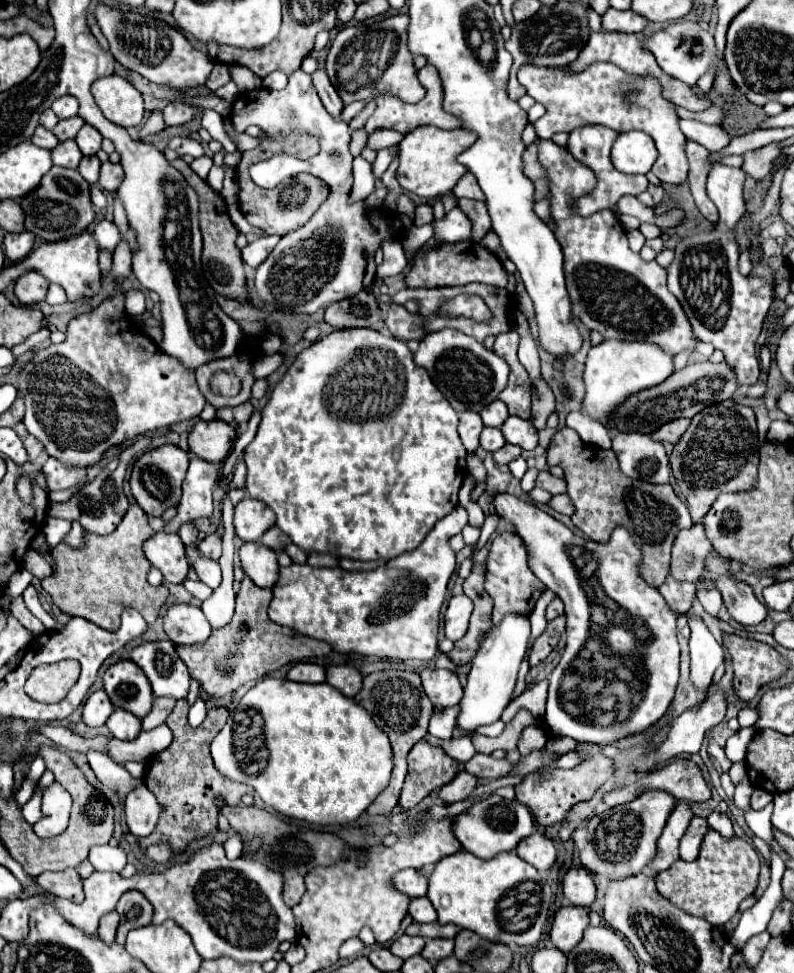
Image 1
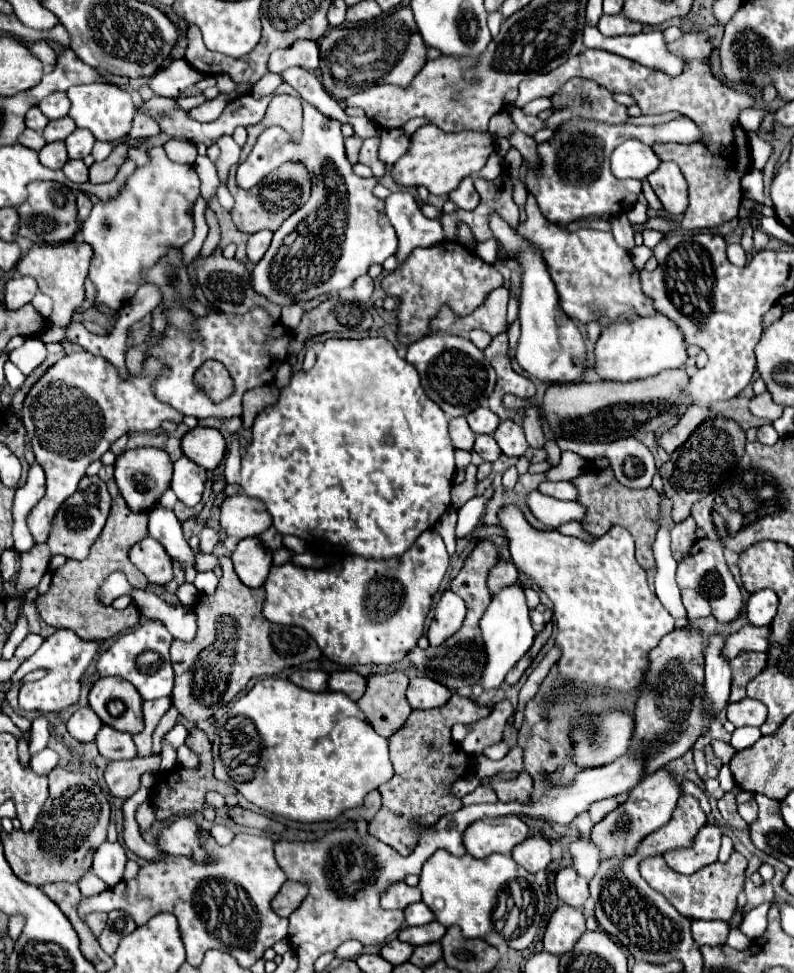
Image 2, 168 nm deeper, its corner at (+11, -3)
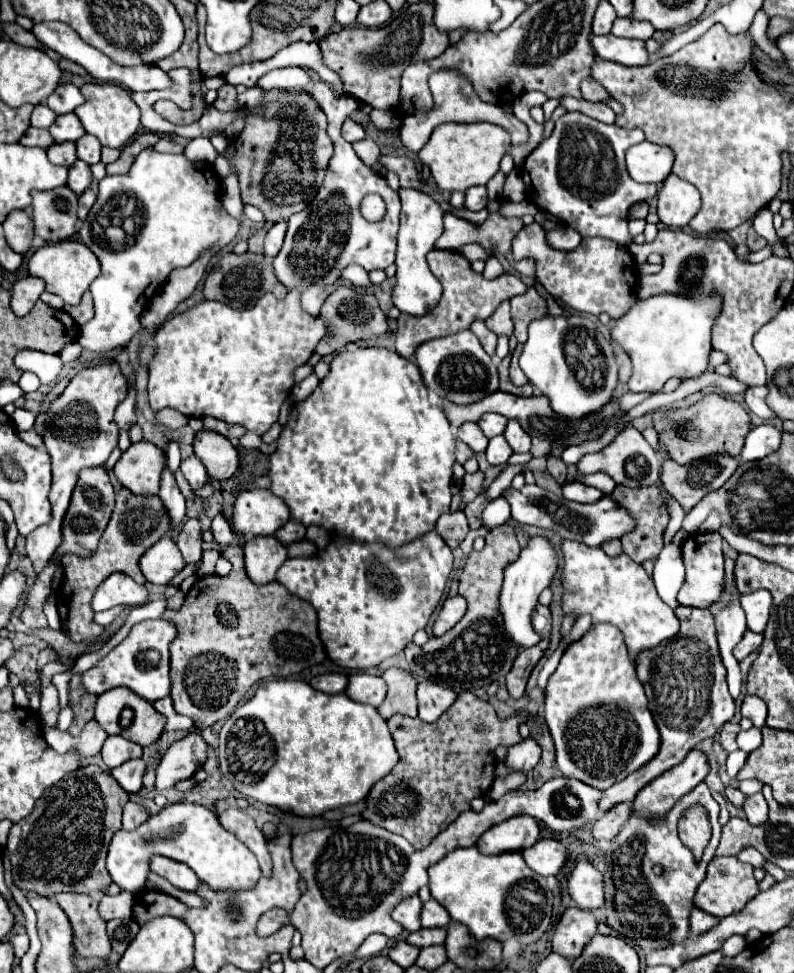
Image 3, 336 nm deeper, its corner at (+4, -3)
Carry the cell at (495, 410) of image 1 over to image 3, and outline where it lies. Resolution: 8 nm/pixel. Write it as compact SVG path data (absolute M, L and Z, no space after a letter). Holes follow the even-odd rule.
M487 413L483 415L477 425L481 427L481 431L485 433L485 437L495 437L495 435L501 435L505 431L505 425L507 425L507 417L503 415L497 415L497 413Z

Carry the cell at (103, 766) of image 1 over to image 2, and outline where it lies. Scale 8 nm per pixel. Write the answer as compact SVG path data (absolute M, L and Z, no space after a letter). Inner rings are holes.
M134 757L130 761L110 761L104 779L114 797L128 799L138 791L142 773L158 769L160 769L160 757Z

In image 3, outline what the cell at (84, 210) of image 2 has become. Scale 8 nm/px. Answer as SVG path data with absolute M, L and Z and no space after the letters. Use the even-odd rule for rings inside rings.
M87 189L85 193L79 195L79 213L77 213L77 215L79 215L81 221L87 219L87 215L89 215L89 211L91 211L95 199L97 199L97 195L95 195L91 189Z

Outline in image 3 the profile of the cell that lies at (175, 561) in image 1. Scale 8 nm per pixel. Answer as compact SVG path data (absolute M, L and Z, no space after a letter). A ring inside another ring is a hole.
M163 535L163 539L143 553L139 565L147 581L155 585L169 585L171 579L185 567L185 561L175 541L169 535Z

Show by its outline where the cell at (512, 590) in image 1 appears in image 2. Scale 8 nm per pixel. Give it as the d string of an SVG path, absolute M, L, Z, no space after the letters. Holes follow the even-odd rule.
M502 559L502 563L492 569L492 575L488 575L488 589L494 595L500 587L506 587L506 583L516 583L516 579L518 579L516 567Z

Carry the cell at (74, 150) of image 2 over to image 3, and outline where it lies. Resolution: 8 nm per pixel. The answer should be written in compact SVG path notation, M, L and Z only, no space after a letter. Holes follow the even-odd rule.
M85 133L77 143L77 157L89 165L93 163L99 163L99 157L101 157L101 143L99 139L95 139L93 135Z

